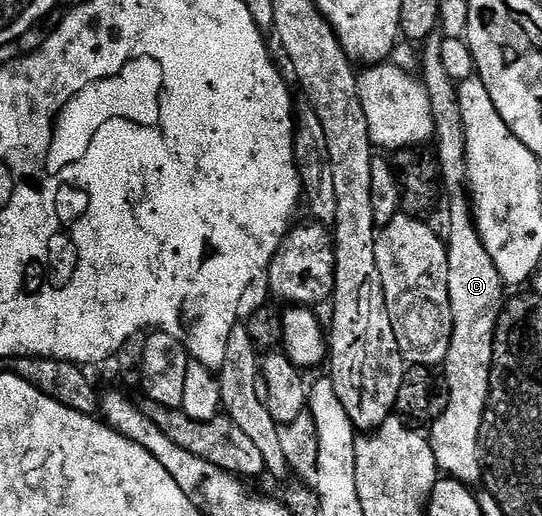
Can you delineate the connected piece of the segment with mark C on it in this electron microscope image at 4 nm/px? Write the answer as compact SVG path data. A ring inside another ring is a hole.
M437 39L430 40L424 46L425 49L425 77L423 76L423 84L429 92L429 98L433 101L433 124L435 126L435 152L441 162L441 176L443 178L443 185L446 190L449 189L453 193L457 193L461 189L461 193L457 193L449 201L449 237L447 233L447 248L449 250L449 278L447 279L447 287L451 295L451 311L453 312L453 334L451 335L451 343L449 344L449 354L443 366L445 377L449 380L449 402L445 405L445 410L437 417L437 422L433 425L433 433L431 432L431 444L433 446L433 454L437 460L437 468L442 474L450 475L459 481L466 483L480 482L483 477L483 470L481 467L481 448L479 447L479 431L483 423L483 415L485 414L485 404L489 401L489 371L493 364L493 334L497 332L497 320L501 318L501 310L503 308L503 297L501 301L501 281L503 285L503 275L495 267L495 263L491 259L491 255L487 251L487 247L481 241L481 235L477 232L476 224L473 220L473 211L471 208L471 201L464 192L463 186L466 184L465 180L465 124L461 121L461 102L459 100L459 89L452 77L447 73L447 67L443 65L443 55L441 54L441 41Z

